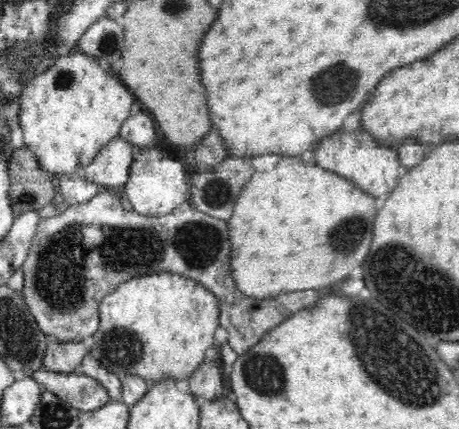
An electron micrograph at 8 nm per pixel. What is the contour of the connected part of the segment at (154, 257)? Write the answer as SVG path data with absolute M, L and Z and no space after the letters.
M104 188L87 201L68 205L62 214L44 218L38 226L26 262L23 264L24 284L22 295L27 307L35 316L40 330L60 341L82 341L92 336L99 328L99 302L110 294L121 282L135 276L168 271L186 275L205 284L220 301L220 324L229 333L229 345L242 356L254 348L265 334L280 326L284 320L298 312L314 310L327 295L330 288L289 292L275 297L261 299L243 293L232 276L232 241L229 222L209 216L192 206L188 210L174 208L160 217L144 216L124 210L120 196L113 189Z

